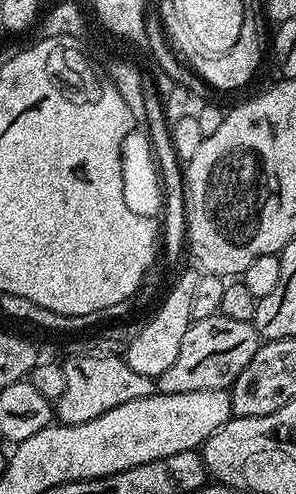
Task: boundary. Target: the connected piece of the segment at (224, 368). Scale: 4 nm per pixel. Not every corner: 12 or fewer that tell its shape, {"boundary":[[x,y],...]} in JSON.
{"boundary":[[193,319],[161,395],[231,388],[261,345],[252,323]]}

